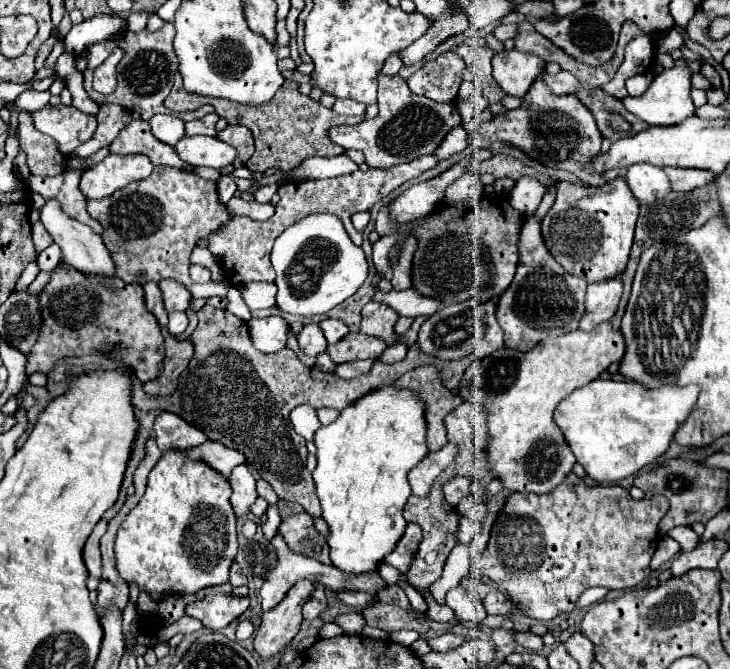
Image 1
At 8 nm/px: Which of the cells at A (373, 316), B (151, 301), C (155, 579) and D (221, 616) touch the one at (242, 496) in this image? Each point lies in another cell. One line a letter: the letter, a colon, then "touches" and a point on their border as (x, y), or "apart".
A: apart
B: apart
C: touches (230, 497)
D: apart

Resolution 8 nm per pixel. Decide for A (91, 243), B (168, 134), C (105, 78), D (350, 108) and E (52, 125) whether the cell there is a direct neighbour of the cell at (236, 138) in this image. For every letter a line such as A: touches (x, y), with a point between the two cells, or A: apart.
A: apart
B: apart
C: apart
D: apart
E: apart

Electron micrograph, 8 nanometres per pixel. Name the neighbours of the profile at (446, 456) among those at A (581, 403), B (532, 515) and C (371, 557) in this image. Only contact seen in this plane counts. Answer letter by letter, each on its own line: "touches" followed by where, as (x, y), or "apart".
A: apart
B: apart
C: touches (410, 471)

